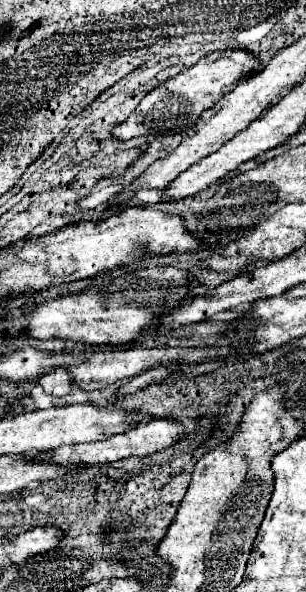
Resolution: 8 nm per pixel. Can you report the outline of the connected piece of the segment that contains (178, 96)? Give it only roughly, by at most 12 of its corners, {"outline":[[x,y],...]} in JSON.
{"outline":[[248,51],[208,53],[144,95],[112,137],[174,135],[254,73]]}

